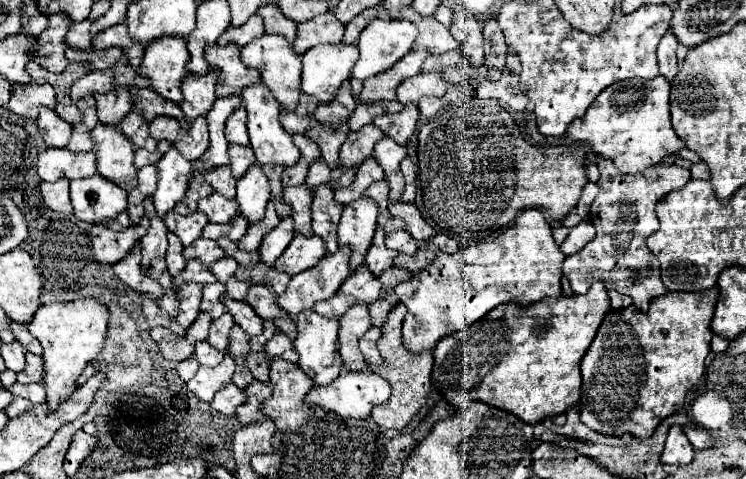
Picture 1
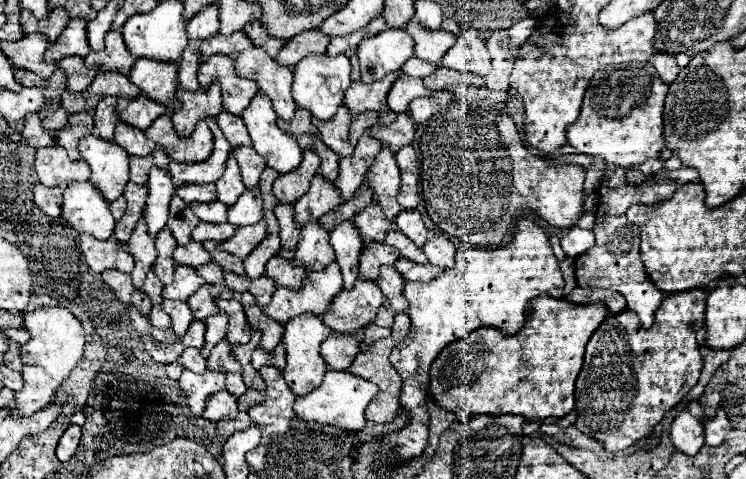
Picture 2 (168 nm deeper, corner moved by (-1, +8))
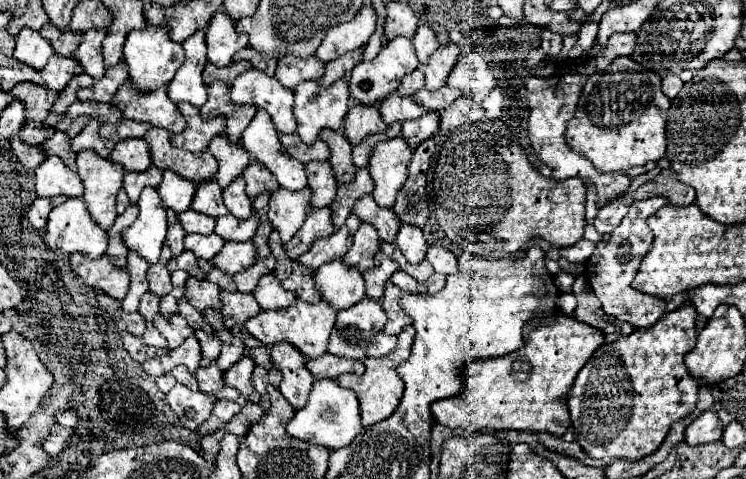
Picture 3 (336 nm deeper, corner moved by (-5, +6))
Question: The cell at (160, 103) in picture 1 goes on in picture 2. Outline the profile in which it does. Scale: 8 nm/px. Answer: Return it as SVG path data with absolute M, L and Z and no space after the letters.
M136 97L136 99L118 99L116 103L116 113L118 121L132 125L140 131L146 131L154 119L160 115L166 115L168 109L160 107L160 103L152 103L150 99Z

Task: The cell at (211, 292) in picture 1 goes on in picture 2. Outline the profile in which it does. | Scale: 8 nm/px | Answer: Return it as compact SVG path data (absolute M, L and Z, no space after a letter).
M202 285L202 287L198 287L198 289L186 299L186 303L188 303L194 319L204 321L208 315L216 315L216 313L218 313L218 307L216 307L216 303L214 303L214 295L212 295L210 289L212 289L212 287Z

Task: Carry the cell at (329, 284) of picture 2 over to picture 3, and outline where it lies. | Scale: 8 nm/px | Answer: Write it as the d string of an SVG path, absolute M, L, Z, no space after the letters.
M294 299L292 305L288 305L288 309L280 309L280 311L262 311L256 317L246 321L246 329L260 339L264 345L274 345L276 341L288 341L294 347L298 347L306 357L320 357L326 353L326 345L328 345L328 337L330 331L334 329L336 323L336 309L332 309L332 305L328 305L326 301L318 301L316 305L308 305L306 301Z

